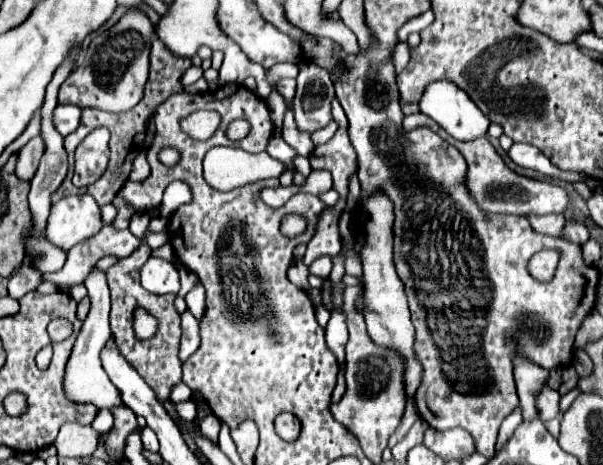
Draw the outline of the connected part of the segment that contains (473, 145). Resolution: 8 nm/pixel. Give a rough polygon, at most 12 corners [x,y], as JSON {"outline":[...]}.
{"outline":[[422,112],[468,162],[470,196],[484,212],[550,214],[570,204],[564,188],[512,172],[490,140],[460,142]]}

